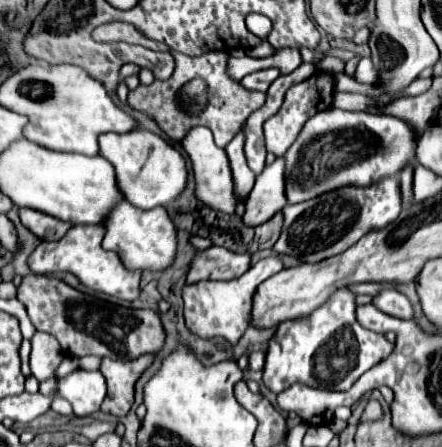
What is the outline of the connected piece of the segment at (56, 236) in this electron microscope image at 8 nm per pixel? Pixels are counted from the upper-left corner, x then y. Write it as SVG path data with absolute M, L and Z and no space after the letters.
M20 209L20 221L44 241L60 241L66 235L66 231L74 227L68 221L60 221L56 217L50 217L34 209Z

